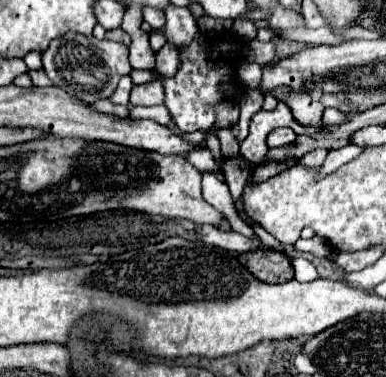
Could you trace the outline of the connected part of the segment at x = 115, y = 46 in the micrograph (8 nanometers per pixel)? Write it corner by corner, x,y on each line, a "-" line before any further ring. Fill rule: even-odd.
67,32
65,36
55,38
49,48
43,52
43,68
55,86
75,86
81,92
81,100
93,104
101,98
109,98
117,88
123,76
131,74
129,48
123,42
115,40
97,40
83,36
79,32

